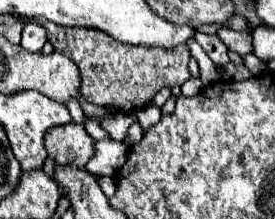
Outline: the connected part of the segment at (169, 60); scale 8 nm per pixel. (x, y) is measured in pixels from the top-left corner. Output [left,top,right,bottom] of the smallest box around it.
[34,18,190,112]

